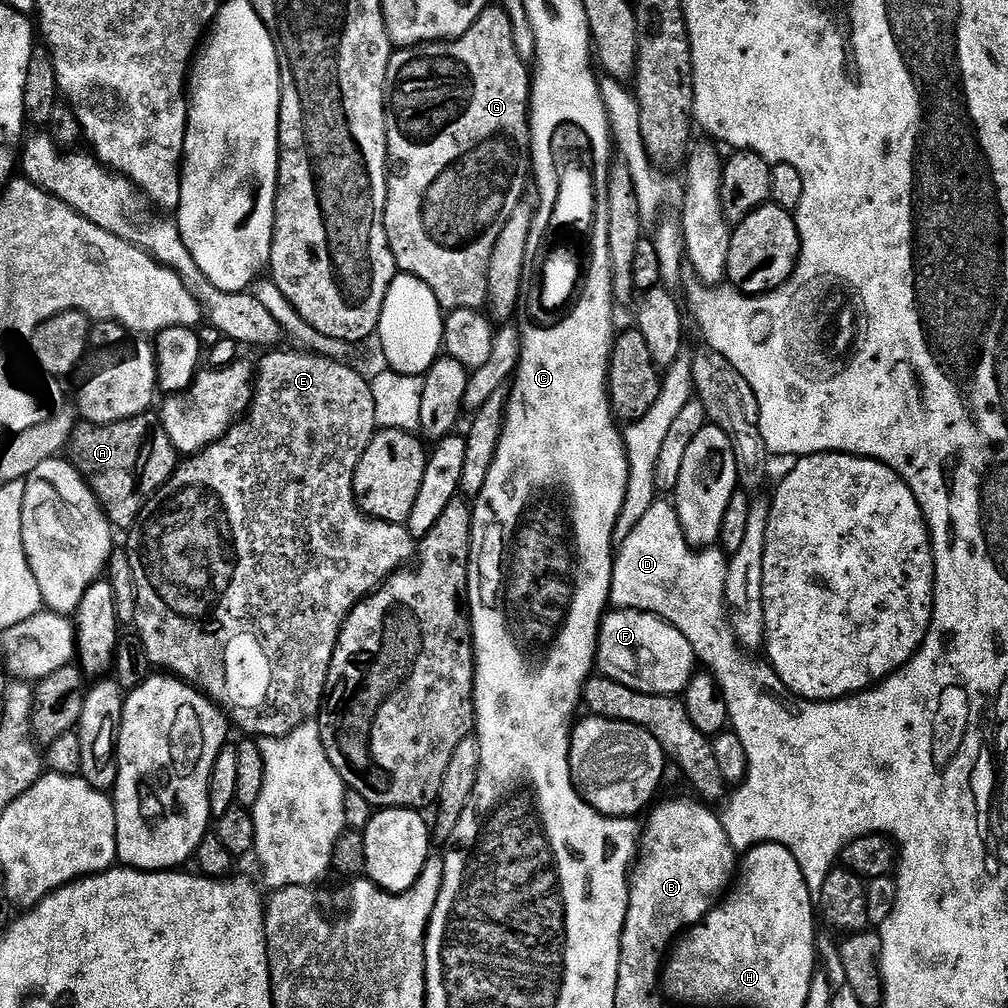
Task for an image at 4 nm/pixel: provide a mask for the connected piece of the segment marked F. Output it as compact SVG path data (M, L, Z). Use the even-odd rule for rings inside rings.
M618 608L615 609L616 612L610 613L608 616L604 617L601 624L600 630L598 632L598 642L596 644L596 660L594 656L594 662L598 664L598 668L601 672L599 672L605 679L612 680L618 682L620 685L626 686L628 689L634 689L636 692L640 693L650 693L654 696L662 696L665 698L675 697L683 695L684 692L687 691L688 684L692 680L695 675L696 663L698 663L698 657L695 655L693 646L688 642L687 638L682 635L677 629L674 627L667 626L662 620L658 619L654 615L649 615L642 611L638 611L635 609L627 609L627 608Z

